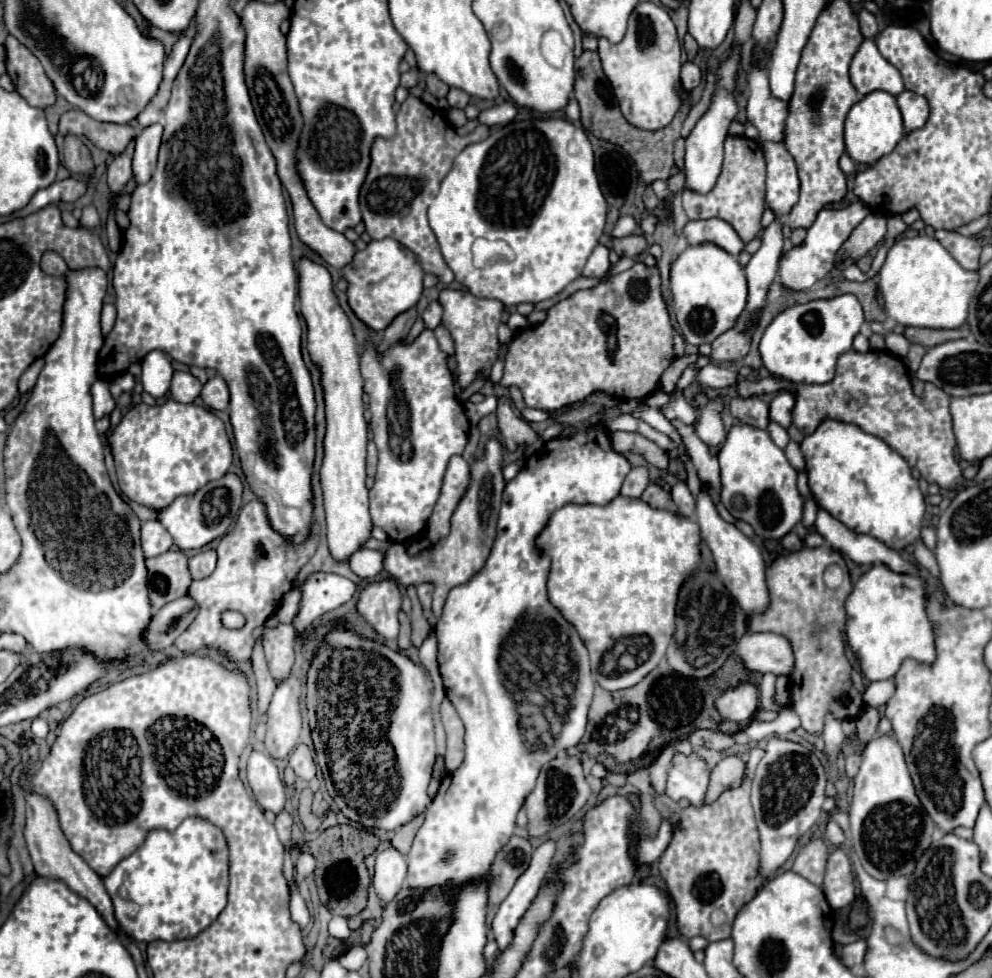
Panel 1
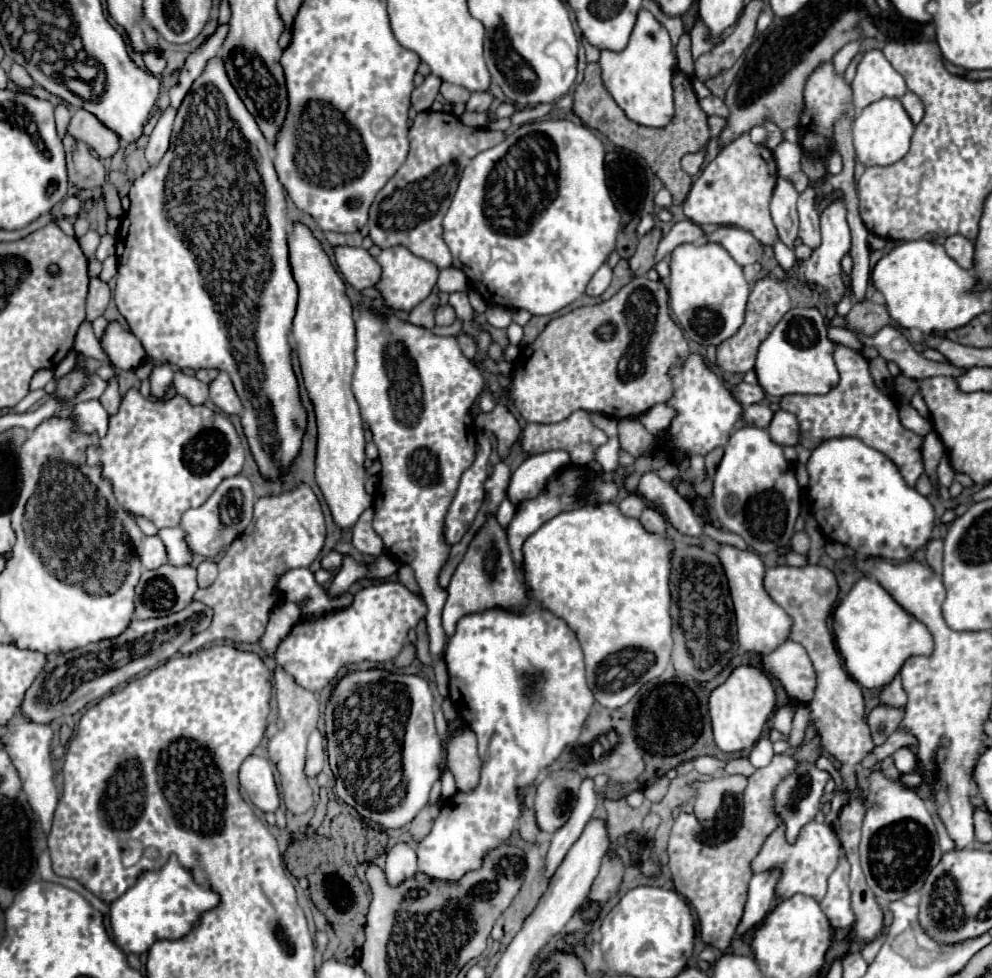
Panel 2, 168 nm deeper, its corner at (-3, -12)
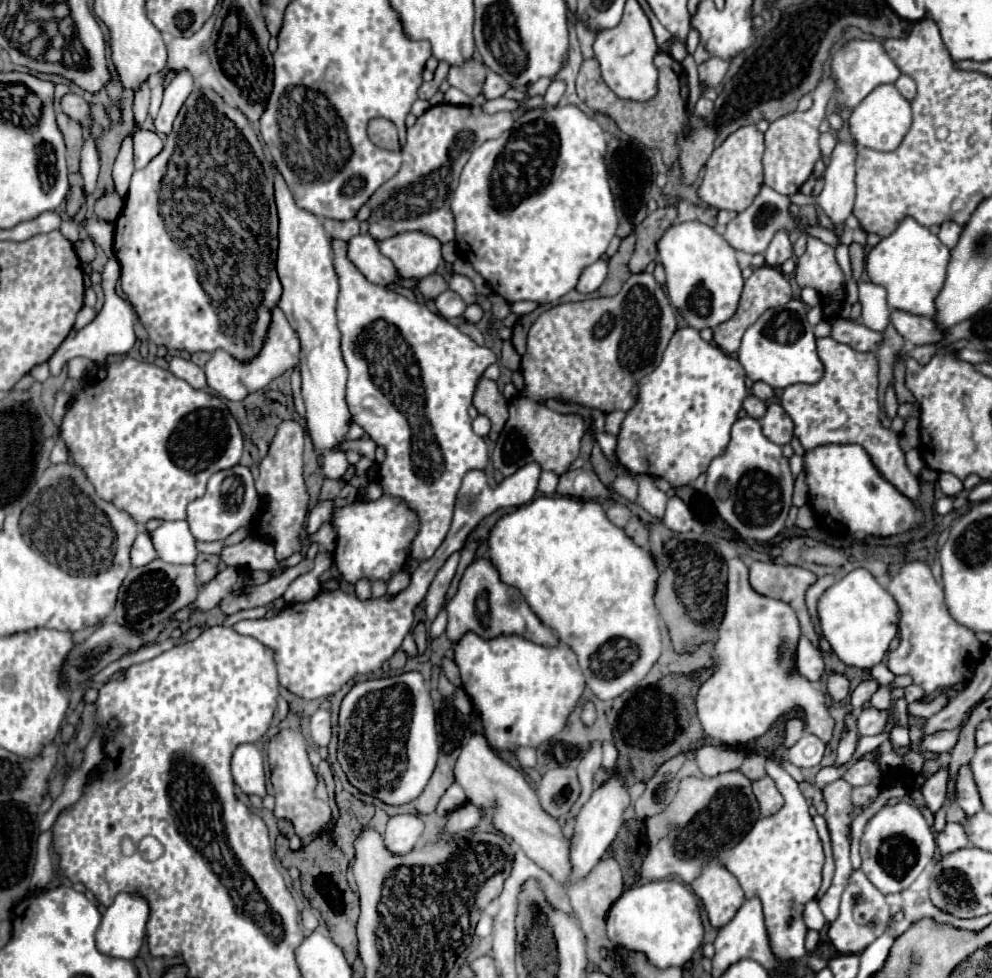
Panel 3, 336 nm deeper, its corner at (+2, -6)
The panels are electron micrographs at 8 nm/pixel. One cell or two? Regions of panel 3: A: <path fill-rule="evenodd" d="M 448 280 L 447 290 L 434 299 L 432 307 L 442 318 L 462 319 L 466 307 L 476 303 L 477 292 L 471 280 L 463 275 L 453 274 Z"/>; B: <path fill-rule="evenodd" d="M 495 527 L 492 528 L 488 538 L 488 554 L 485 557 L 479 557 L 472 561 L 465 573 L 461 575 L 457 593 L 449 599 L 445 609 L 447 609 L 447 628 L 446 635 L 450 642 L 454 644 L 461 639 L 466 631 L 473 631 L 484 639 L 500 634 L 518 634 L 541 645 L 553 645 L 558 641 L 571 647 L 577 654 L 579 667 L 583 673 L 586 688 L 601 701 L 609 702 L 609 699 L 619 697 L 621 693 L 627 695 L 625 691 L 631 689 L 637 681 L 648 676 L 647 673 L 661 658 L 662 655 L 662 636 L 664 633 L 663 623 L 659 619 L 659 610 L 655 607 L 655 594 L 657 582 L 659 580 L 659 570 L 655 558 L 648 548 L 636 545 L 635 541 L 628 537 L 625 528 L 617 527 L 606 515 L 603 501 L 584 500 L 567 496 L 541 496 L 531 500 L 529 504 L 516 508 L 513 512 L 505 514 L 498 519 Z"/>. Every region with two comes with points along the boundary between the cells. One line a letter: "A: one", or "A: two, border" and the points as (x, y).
A: two, border (448, 287), (458, 295), (467, 305)
B: two, border (487, 555), (500, 578), (520, 592), (532, 611), (553, 631), (559, 640)

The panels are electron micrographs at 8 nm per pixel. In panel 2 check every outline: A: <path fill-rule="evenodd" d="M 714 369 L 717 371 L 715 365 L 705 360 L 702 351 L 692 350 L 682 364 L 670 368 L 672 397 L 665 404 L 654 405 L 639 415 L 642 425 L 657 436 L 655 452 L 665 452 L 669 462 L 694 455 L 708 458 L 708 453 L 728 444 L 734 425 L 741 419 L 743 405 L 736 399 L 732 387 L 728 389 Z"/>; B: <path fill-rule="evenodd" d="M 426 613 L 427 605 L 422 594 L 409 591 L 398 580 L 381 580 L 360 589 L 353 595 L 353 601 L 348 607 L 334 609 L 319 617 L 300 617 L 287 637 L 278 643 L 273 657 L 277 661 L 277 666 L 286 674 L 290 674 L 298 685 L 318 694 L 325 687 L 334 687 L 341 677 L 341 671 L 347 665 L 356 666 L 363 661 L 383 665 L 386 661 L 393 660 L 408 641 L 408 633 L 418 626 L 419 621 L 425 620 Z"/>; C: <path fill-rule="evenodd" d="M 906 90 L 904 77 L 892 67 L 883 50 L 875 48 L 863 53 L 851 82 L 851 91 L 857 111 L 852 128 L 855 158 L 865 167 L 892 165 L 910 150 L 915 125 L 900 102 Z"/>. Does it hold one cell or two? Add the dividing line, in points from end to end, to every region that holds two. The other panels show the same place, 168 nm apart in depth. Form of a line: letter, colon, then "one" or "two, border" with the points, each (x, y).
A: two, border (664, 404), (667, 404), (674, 413), (669, 424), (657, 436)
B: one
C: two, border (899, 99), (893, 96), (884, 96), (874, 100), (857, 112)

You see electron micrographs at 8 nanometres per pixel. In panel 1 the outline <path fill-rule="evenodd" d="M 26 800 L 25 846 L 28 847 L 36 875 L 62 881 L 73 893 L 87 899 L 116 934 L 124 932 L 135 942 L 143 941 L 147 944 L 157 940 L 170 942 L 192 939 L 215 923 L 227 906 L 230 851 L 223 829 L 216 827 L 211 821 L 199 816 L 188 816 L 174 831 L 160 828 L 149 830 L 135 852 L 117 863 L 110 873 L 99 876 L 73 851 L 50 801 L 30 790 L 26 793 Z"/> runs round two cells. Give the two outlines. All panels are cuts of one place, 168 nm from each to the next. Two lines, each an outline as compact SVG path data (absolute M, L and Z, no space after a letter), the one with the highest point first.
M30 790L26 793L26 800L27 823L24 828L24 837L27 842L25 846L28 847L36 875L65 883L73 893L89 901L93 908L98 911L99 915L103 917L103 920L111 930L116 932L116 934L121 933L122 929L115 917L113 901L109 893L107 893L107 890L105 890L102 876L95 873L95 871L87 865L87 862L73 851L69 840L65 837L61 829L57 813L53 809L50 801L45 799L45 797L36 795Z
M188 816L174 831L153 829L129 857L122 859L102 881L109 893L122 932L135 942L180 941L197 937L210 927L228 903L229 848L223 829L199 816Z

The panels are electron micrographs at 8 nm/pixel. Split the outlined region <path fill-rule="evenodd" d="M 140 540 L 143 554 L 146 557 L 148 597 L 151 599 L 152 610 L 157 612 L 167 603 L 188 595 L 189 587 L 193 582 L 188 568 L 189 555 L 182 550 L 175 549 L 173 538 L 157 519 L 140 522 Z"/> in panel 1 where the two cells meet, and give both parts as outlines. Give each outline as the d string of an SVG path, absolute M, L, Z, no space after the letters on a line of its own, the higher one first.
M157 519L140 522L140 540L146 558L157 557L174 547L173 538Z
M175 547L157 557L146 558L148 597L154 612L167 603L188 595L193 582L189 574L188 558L186 552Z

